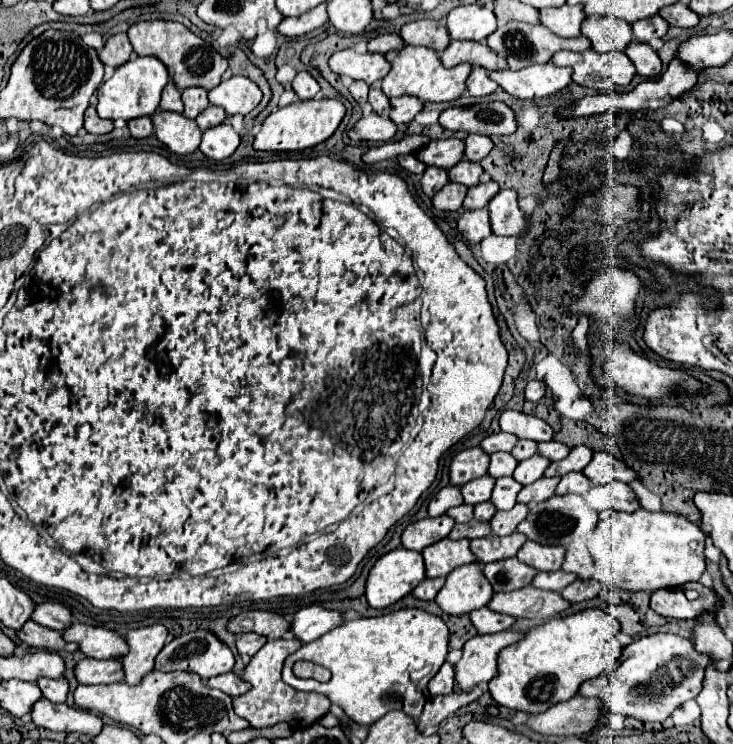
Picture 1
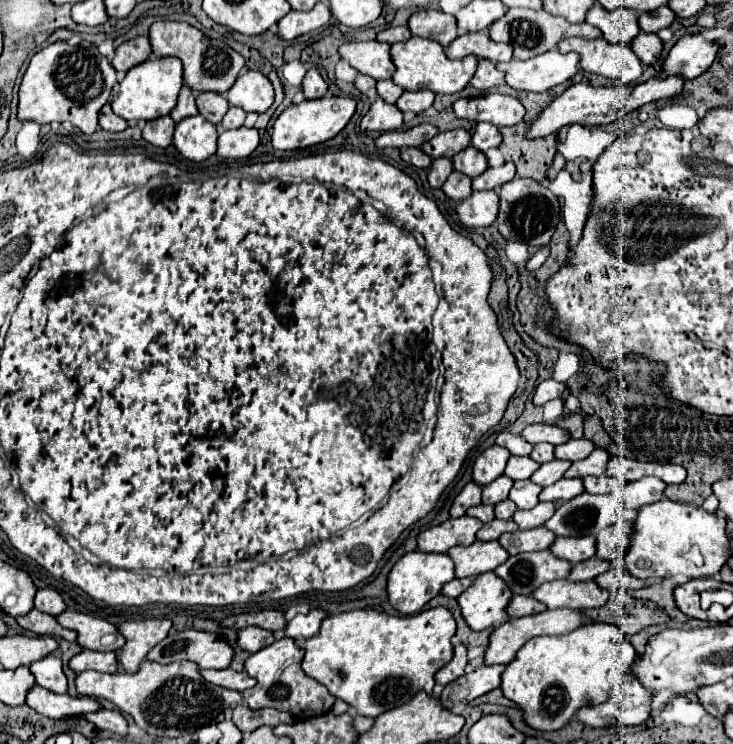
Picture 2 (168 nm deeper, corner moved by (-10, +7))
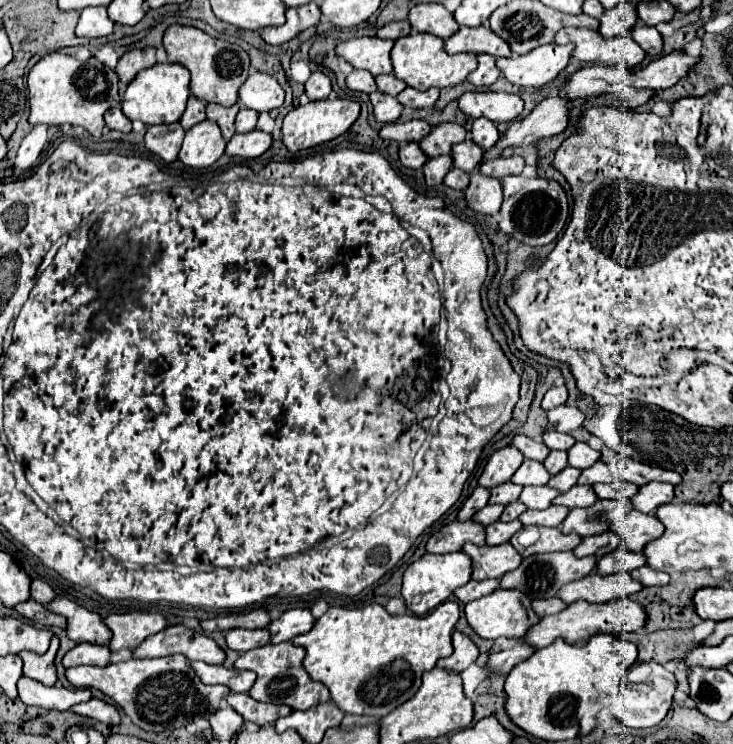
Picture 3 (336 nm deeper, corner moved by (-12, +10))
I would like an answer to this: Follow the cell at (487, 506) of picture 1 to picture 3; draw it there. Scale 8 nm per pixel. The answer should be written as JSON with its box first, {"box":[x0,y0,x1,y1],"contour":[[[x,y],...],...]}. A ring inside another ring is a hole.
{"box":[502,500,526,522],"contour":[[[516,500],[516,502],[512,502],[512,504],[508,504],[506,508],[504,508],[504,512],[502,512],[502,522],[510,522],[510,520],[516,520],[522,512],[526,510],[526,506],[520,502],[520,500]]]}

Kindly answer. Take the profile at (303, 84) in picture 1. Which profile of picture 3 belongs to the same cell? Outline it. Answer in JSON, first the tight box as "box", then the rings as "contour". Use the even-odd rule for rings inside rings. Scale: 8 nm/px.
{"box":[306,72,332,100],"contour":[[[312,72],[312,76],[306,82],[306,96],[310,100],[326,100],[330,92],[332,92],[330,78],[322,72]]]}

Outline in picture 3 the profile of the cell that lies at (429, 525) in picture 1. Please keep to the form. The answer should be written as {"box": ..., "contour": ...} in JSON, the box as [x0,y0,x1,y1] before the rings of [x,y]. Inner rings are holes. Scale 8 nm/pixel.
{"box":[426,520,486,554],"contour":[[[474,520],[468,522],[452,522],[444,528],[440,528],[426,544],[426,550],[430,554],[446,554],[446,552],[458,552],[466,542],[474,542],[476,546],[486,544],[486,532],[484,526],[480,526]]]}

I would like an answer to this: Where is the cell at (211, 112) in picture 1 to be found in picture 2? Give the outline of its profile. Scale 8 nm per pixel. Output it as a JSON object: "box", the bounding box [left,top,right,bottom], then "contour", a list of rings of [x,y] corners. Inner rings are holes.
{"box":[220,107,246,129],"contour":[[[230,107],[226,111],[226,115],[222,117],[222,121],[220,121],[220,129],[238,129],[238,127],[242,127],[244,117],[246,117],[246,111],[244,109]]]}

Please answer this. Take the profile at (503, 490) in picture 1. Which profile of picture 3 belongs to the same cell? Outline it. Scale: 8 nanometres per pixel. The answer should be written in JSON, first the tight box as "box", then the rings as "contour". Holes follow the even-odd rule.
{"box":[520,486,560,510],"contour":[[[528,486],[522,490],[520,500],[526,504],[526,508],[534,508],[534,510],[546,510],[548,506],[552,506],[552,500],[558,496],[560,492],[550,488],[550,486]]]}

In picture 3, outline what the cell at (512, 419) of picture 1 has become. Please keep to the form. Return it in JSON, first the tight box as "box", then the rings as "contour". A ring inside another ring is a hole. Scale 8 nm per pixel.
{"box":[544,430,576,450],"contour":[[[556,430],[544,432],[544,442],[550,450],[570,450],[576,444],[576,440],[570,434],[556,432]]]}

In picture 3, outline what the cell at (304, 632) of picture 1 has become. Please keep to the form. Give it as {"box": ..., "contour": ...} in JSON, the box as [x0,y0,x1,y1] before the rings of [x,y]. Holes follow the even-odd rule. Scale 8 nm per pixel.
{"box":[268,608,314,644],"contour":[[[294,608],[282,612],[276,620],[268,624],[270,632],[270,644],[280,644],[288,642],[290,638],[298,634],[306,634],[314,626],[314,618],[308,608]]]}

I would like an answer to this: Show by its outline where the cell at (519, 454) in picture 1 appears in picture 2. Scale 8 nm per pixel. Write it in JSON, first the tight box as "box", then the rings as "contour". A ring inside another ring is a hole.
{"box":[530,443,554,463],"contour":[[[536,443],[530,457],[538,463],[546,463],[554,459],[554,445],[552,443]]]}

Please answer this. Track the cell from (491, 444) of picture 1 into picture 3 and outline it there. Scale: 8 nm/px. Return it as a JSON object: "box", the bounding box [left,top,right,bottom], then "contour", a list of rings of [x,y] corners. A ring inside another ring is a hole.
{"box":[512,436,550,462],"contour":[[[516,436],[512,444],[524,454],[524,458],[536,460],[536,462],[544,462],[544,458],[546,458],[548,452],[550,452],[546,444],[536,442],[536,440],[530,440],[530,438],[526,438],[526,436]]]}

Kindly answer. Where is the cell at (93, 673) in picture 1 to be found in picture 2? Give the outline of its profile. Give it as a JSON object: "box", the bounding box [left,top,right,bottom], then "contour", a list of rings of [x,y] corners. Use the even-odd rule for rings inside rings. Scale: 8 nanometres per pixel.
{"box":[68,649,118,673],"contour":[[[84,649],[82,653],[74,655],[68,665],[76,673],[90,671],[90,669],[102,671],[102,673],[114,673],[114,671],[118,671],[118,657],[116,657],[116,653],[100,653],[100,651]]]}

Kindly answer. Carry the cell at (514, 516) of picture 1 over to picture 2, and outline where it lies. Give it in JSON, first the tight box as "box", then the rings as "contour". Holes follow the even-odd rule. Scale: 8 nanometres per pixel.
{"box":[512,503,554,529],"contour":[[[538,503],[528,511],[518,509],[512,519],[518,525],[518,529],[534,529],[534,527],[540,527],[544,521],[548,521],[552,513],[554,513],[554,503]]]}

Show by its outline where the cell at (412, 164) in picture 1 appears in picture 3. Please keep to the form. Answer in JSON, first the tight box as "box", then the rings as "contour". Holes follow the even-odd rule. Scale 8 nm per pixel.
{"box":[400,142,428,168],"contour":[[[416,142],[400,146],[400,162],[402,162],[402,166],[406,166],[406,168],[422,168],[426,160],[428,160],[428,156],[420,150],[420,146]]]}

